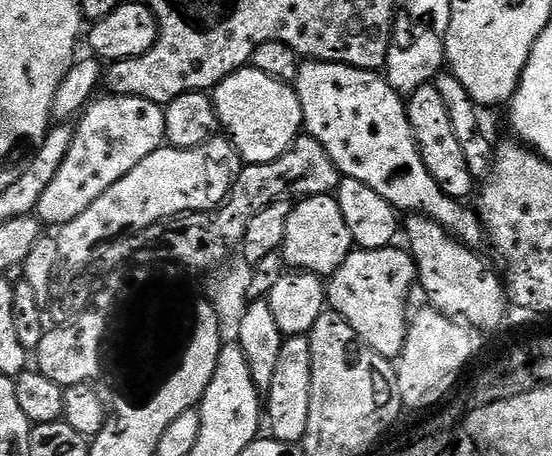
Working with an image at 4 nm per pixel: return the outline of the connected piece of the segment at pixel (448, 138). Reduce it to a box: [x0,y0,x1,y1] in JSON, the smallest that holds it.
[405,83,477,202]

